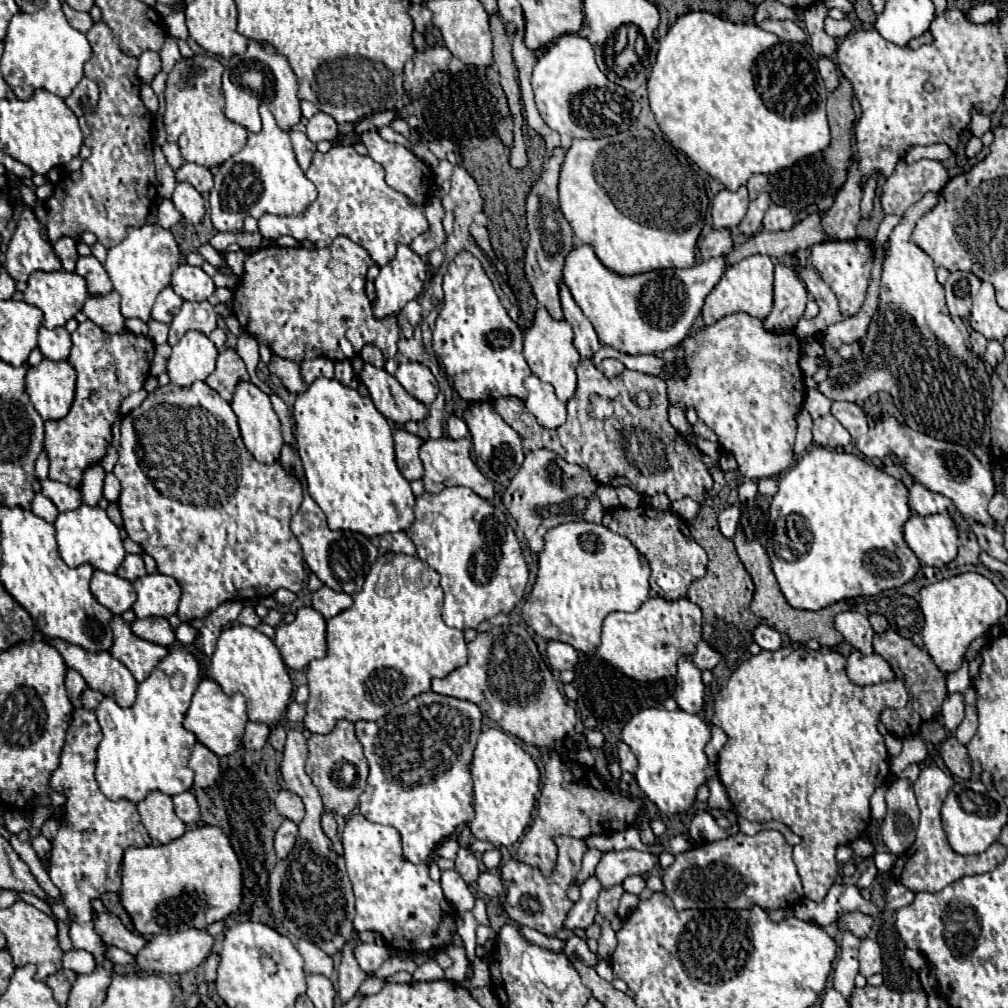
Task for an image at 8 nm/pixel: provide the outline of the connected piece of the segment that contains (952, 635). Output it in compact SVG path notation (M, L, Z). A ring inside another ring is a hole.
M963 572L923 588L919 592L919 606L925 618L921 630L923 644L935 664L947 674L955 672L961 666L969 644L1007 614L1005 596L995 588L991 580L977 572Z

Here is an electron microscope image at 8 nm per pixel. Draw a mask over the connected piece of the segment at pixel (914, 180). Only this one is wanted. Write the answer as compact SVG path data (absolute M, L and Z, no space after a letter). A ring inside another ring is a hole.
M899 160L895 172L883 184L881 206L885 214L903 216L903 212L921 200L927 192L941 192L949 174L939 160L919 160L905 164Z

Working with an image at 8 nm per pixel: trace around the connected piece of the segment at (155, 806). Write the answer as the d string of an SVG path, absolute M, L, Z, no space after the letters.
M151 792L145 800L137 804L141 824L147 828L153 846L163 846L181 838L187 832L187 826L175 816L171 796L161 792Z

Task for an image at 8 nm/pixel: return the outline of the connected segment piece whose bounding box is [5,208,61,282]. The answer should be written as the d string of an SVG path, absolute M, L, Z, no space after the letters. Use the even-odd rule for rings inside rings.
M25 208L19 226L7 248L7 272L13 280L27 282L27 278L37 272L57 272L61 262L55 256L51 244L41 236L41 224L35 220L31 208Z

